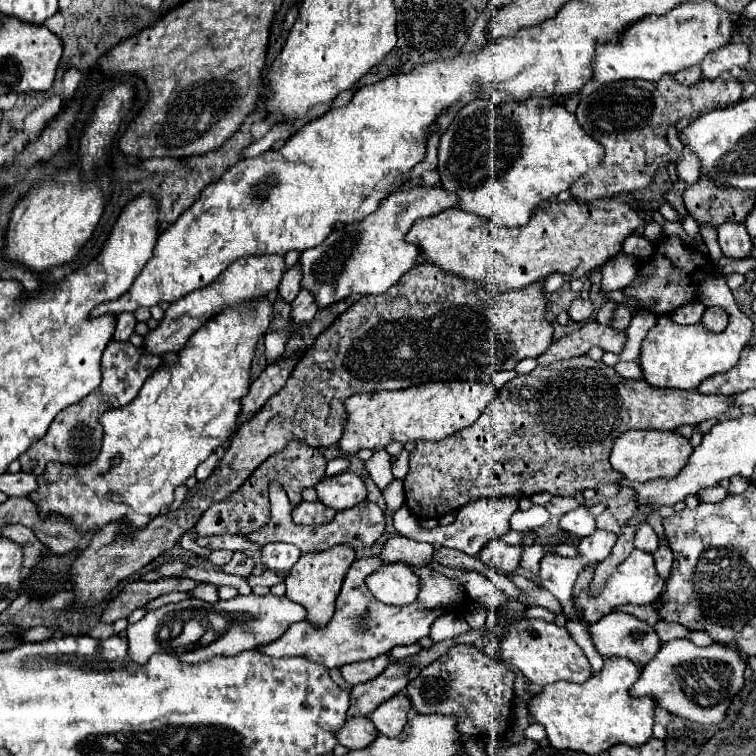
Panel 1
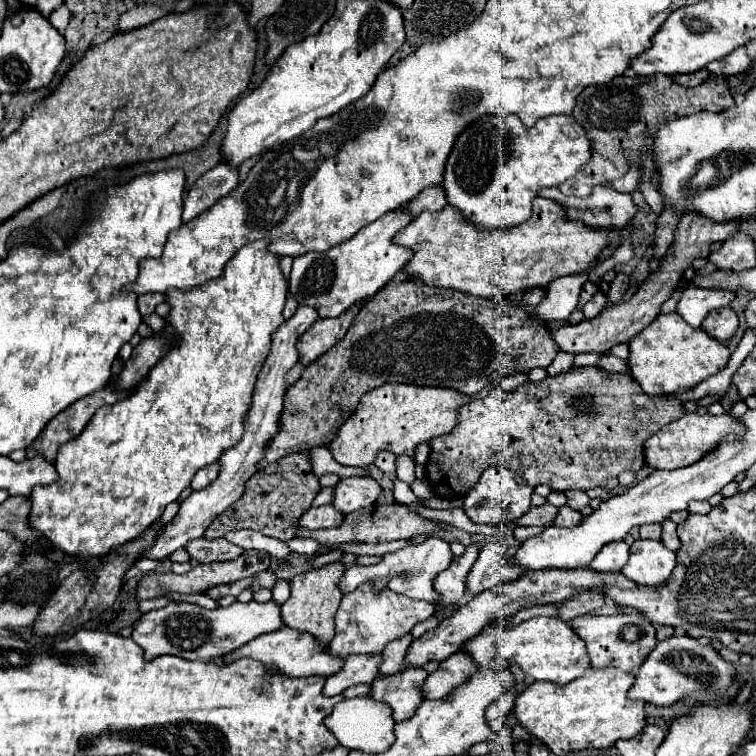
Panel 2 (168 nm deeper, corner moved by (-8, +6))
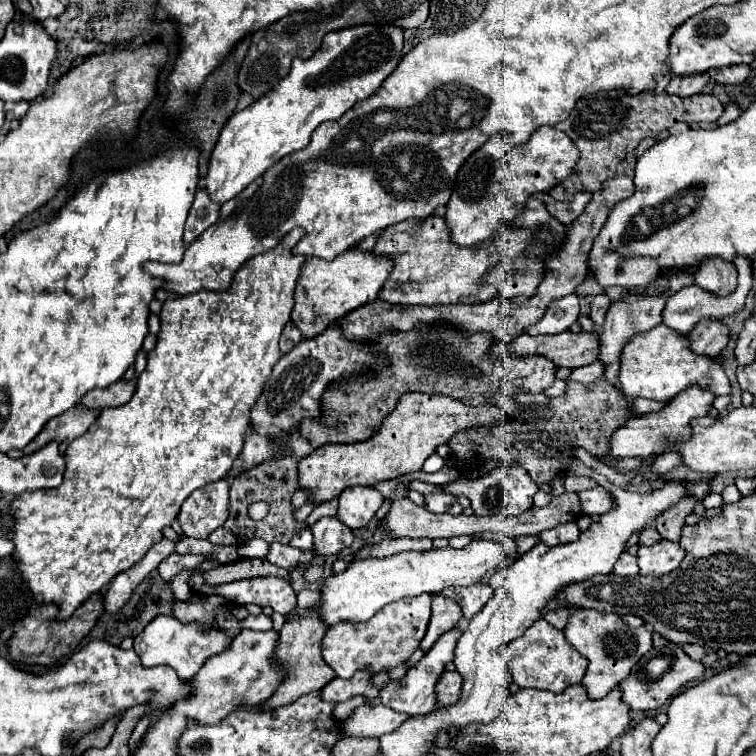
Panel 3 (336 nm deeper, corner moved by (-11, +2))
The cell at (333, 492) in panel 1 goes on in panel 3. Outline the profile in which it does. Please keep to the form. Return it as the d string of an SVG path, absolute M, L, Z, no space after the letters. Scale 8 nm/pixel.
M353 486L343 490L343 494L339 496L337 518L349 528L361 528L375 516L381 504L383 504L383 496L375 488Z

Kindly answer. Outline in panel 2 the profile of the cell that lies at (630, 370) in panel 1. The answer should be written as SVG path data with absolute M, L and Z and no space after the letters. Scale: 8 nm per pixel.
M604 354L598 362L596 362L596 368L600 370L606 370L606 372L628 372L628 362L626 360L620 360L620 358L614 358L612 354Z

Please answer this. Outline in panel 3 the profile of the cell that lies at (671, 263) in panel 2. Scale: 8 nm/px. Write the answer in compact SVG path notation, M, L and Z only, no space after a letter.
M561 332L555 336L529 336L521 334L509 344L495 344L495 356L529 356L539 354L553 360L559 368L579 368L593 364L599 356L599 334L597 332Z

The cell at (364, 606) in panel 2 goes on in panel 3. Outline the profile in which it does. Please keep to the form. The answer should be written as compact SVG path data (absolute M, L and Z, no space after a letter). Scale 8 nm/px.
M419 594L383 606L379 614L365 622L339 622L331 626L323 638L323 660L335 670L339 678L351 678L357 670L369 666L373 674L383 668L391 670L407 660L423 640L431 616L431 596Z

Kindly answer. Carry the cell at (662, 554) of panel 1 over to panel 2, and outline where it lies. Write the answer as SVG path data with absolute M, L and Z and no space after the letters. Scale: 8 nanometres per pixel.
M666 518L666 520L662 522L662 544L668 546L668 548L674 550L674 552L680 548L680 540L678 540L678 536L676 536L676 524L674 524L670 518Z

